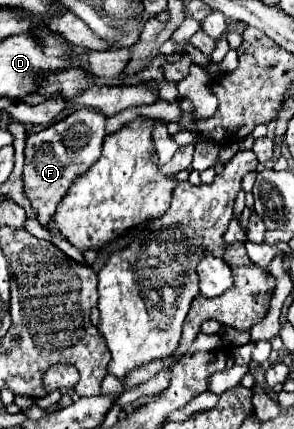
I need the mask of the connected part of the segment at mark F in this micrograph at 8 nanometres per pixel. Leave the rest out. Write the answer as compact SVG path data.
M77 109L69 117L57 121L55 125L27 137L27 141L25 141L23 189L25 189L27 199L31 201L33 211L37 213L37 221L41 223L41 227L49 227L49 223L53 221L53 213L59 205L59 199L63 199L67 195L67 189L71 187L75 177L79 177L79 173L85 173L85 169L89 169L101 157L103 139L105 139L105 115L95 111L95 109Z

